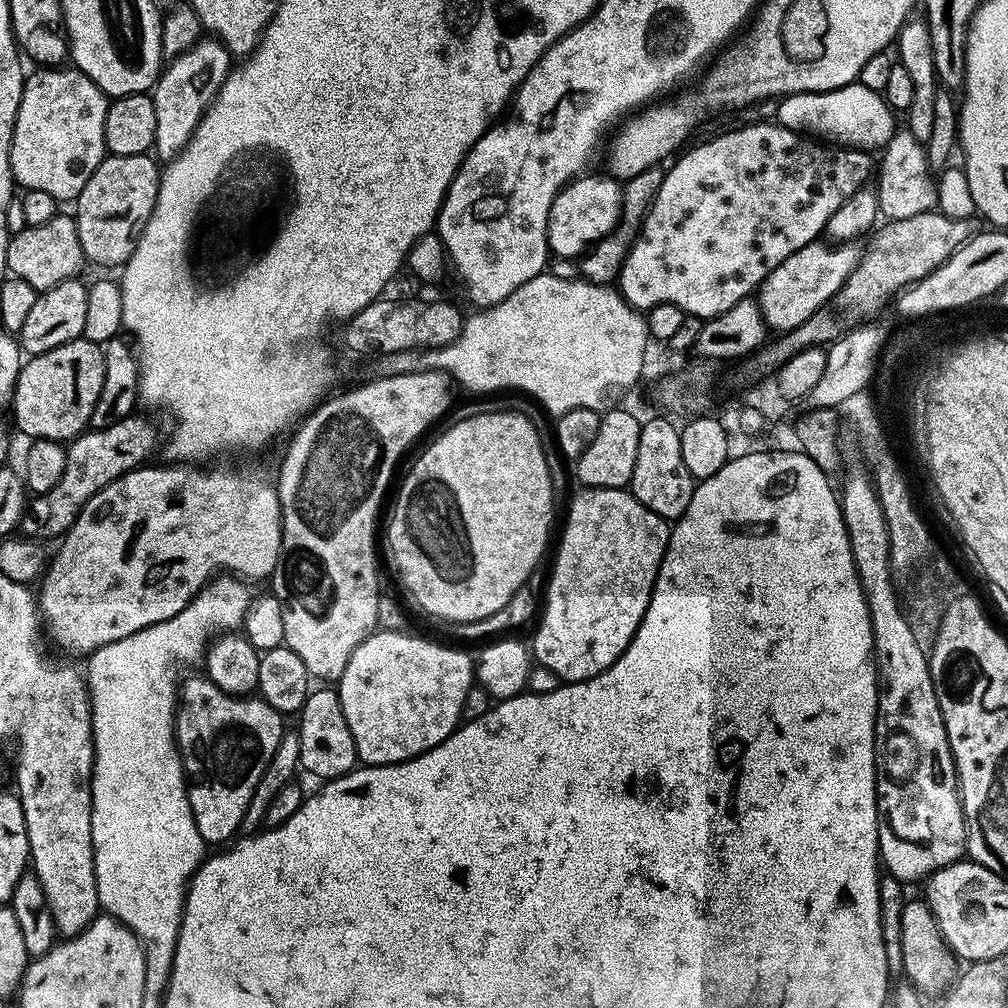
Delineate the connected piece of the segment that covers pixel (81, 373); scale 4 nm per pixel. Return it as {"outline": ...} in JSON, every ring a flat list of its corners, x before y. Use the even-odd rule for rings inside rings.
{"outline":[[78,339,58,350,50,350,23,365,16,382,12,406,19,430,30,440,69,443,84,434,91,425,95,408,106,384,105,349,86,339]]}

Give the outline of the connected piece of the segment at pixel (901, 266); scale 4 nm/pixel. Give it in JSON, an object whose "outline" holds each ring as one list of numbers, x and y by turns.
{"outline":[[925,214,906,218,905,221,891,221,884,224,885,228,881,230,872,253,869,256,867,253,861,259,856,272,848,279,850,286,843,286,834,298,840,304,840,310,848,312,848,318,838,324,832,324,832,318,824,318,820,322,819,318,813,316,810,323,813,345,828,346,839,340,842,334,852,329,852,320,856,320,856,316,864,316,864,312,872,312,872,308,879,308,883,313,885,310,880,304,889,307,889,303,884,301,884,296,892,300,888,294,888,292,892,294,892,288,898,289,899,293,904,292,900,287,902,284,908,288,904,280,908,280,911,285,919,283,928,275,934,274,947,263,953,253,959,251,961,245,969,239,970,232,964,229,966,227,963,223,949,220,944,214,934,215]]}

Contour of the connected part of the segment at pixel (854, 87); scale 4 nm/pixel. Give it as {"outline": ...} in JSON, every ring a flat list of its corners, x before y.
{"outline":[[857,82,833,92,807,92,797,96,785,96,778,104,779,127,787,128,789,132,807,134,829,145,843,146,848,150,883,149,894,138,898,124,887,99,877,89,876,92,867,88,864,82]]}

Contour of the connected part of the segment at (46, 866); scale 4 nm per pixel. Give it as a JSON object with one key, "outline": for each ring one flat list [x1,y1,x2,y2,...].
{"outline":[[76,846,65,850,31,849,31,863,51,908,55,931,64,938,79,936,102,912,94,850,84,852]]}

